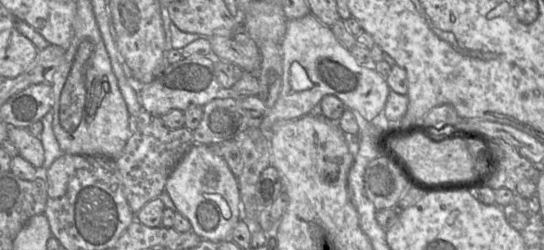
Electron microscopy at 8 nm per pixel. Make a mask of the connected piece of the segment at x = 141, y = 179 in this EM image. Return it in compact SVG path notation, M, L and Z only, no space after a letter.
M142 110L137 115L130 115L129 130L130 137L121 156L116 159L116 165L121 176L124 194L129 207L136 215L149 201L157 198L165 191L165 185L168 177L189 151L191 146L194 144L194 141L192 131L186 127L170 129L163 124L161 117L154 116L145 110Z

